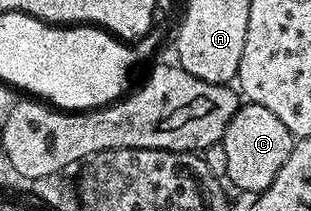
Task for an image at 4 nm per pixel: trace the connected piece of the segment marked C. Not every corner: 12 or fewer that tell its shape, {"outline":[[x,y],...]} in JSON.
{"outline":[[242,103],[219,143],[227,180],[267,190],[295,137],[267,106]]}

